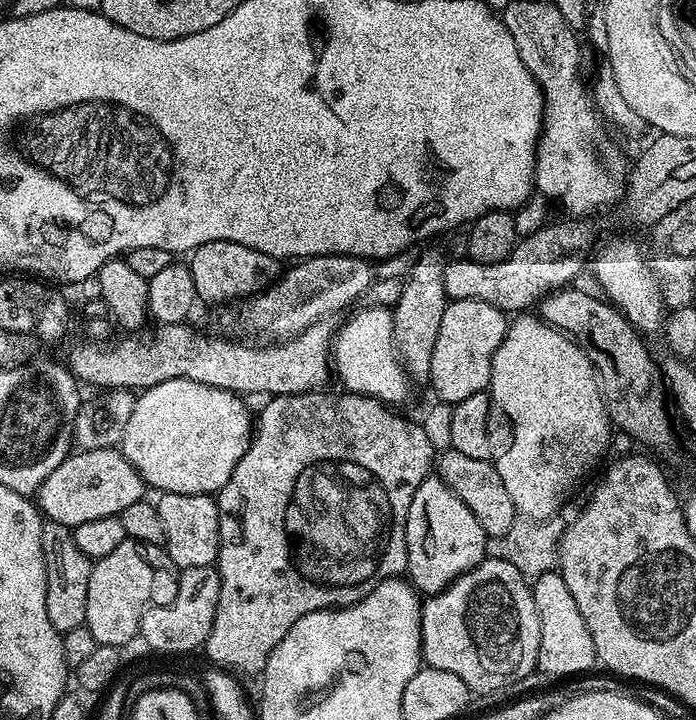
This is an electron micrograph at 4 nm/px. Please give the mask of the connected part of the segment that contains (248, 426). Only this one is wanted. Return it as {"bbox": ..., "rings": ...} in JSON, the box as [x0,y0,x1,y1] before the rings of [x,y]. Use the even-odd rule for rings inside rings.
{"bbox":[119,377,254,494],"rings":[[[178,377],[143,389],[136,396],[134,410],[130,410],[130,422],[126,422],[124,437],[119,449],[143,478],[149,489],[170,494],[216,494],[230,474],[238,466],[242,454],[246,454],[254,431],[253,413],[248,413],[243,395],[227,392],[202,382]]]}

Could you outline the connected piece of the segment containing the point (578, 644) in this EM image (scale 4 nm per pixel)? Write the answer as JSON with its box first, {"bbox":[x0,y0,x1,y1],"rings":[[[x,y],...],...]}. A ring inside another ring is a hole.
{"bbox":[531,570,597,677],"rings":[[[553,570],[535,577],[531,581],[534,606],[538,610],[538,626],[540,641],[538,642],[538,658],[536,667],[545,677],[576,676],[588,674],[597,667],[594,638],[590,638],[590,630],[586,630],[586,622],[574,603],[566,582],[560,577],[559,571]]]}

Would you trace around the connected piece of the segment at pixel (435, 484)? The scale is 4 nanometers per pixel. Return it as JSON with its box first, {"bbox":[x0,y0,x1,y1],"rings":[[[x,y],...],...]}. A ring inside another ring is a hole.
{"bbox":[406,474,488,596],"rings":[[[430,474],[422,486],[414,490],[414,502],[410,502],[410,514],[406,518],[406,576],[417,593],[434,596],[471,568],[477,568],[486,559],[488,541],[478,518],[470,514],[470,506],[466,506],[439,475]]]}

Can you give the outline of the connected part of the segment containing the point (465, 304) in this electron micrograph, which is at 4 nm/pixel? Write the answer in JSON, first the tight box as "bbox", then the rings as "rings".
{"bbox":[428,300,509,406],"rings":[[[453,300],[446,306],[428,371],[428,380],[436,391],[437,401],[455,406],[487,389],[492,359],[502,338],[508,333],[509,323],[506,313],[498,310],[498,306],[490,306],[490,302]]]}

